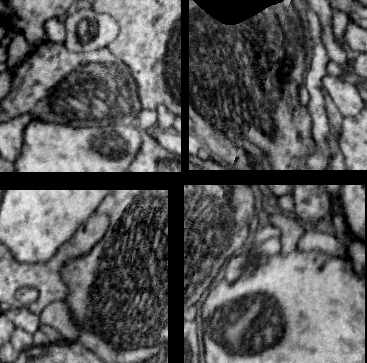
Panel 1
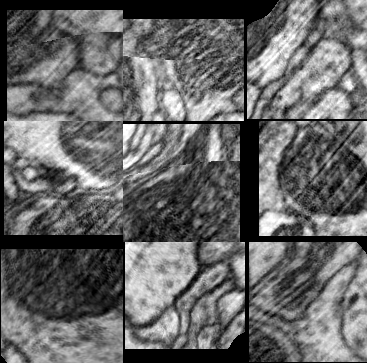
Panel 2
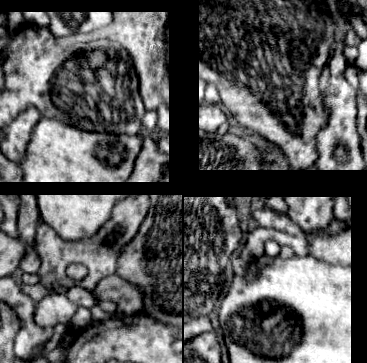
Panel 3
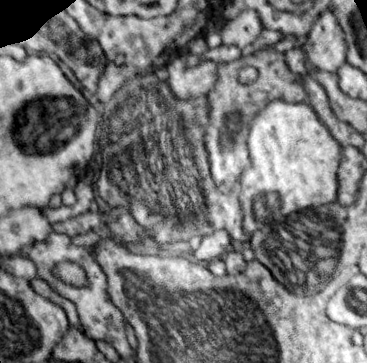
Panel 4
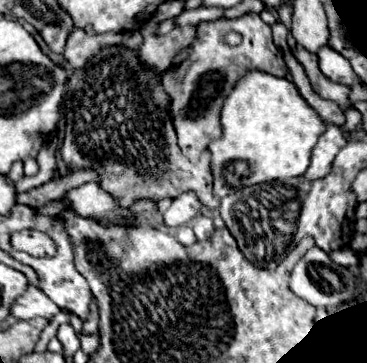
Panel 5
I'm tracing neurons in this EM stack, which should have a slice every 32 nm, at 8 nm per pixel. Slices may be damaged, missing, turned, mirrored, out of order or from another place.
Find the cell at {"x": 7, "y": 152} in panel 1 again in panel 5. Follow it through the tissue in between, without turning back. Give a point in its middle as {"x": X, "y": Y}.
{"x": 330, "y": 142}

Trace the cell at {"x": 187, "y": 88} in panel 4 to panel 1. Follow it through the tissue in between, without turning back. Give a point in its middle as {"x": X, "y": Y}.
{"x": 56, "y": 314}

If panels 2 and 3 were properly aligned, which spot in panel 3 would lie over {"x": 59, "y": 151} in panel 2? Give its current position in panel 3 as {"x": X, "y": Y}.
{"x": 280, "y": 290}

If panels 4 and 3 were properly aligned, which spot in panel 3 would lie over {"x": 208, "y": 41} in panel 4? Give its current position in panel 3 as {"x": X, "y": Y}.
{"x": 92, "y": 315}

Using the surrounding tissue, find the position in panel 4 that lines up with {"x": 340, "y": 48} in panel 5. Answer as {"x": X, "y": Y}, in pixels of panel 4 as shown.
{"x": 360, "y": 61}

